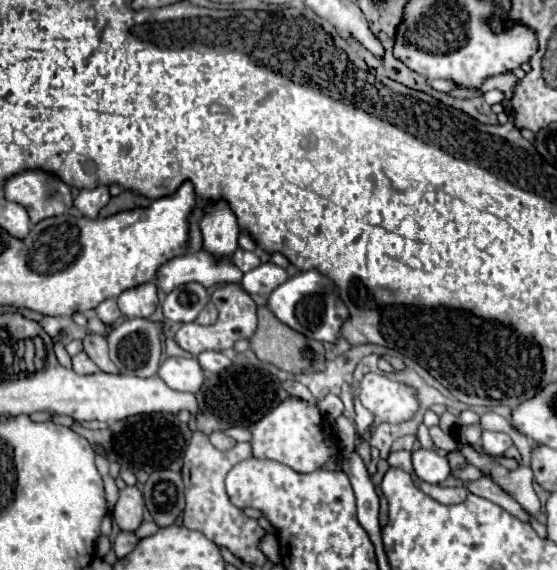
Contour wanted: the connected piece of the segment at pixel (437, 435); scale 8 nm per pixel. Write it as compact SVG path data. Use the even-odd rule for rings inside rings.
M432 426L432 428L430 428L430 436L432 436L432 440L434 440L434 444L436 444L438 448L442 448L442 450L446 450L446 452L454 450L452 436L446 434L440 426Z

